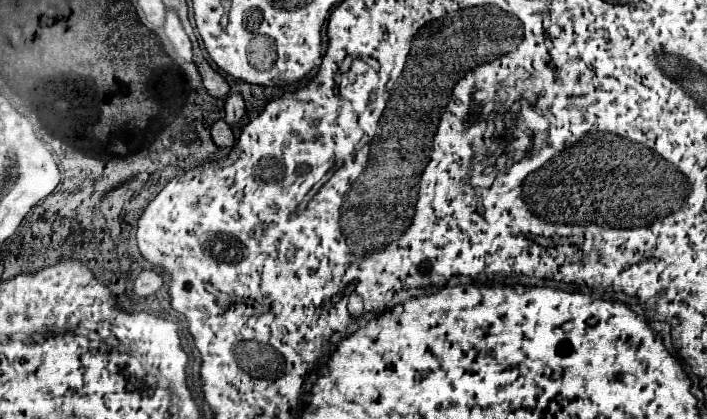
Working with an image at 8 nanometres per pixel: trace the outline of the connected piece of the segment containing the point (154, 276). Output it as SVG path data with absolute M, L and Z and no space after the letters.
M143 271L137 281L135 281L135 293L137 295L151 295L155 291L159 291L165 285L165 279L161 273L157 271Z

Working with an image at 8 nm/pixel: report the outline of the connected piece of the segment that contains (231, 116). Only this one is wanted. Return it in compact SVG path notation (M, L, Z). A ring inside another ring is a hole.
M229 95L227 101L225 101L225 113L227 113L225 121L229 125L239 123L243 119L243 115L245 115L245 101L243 101L243 97L241 95Z

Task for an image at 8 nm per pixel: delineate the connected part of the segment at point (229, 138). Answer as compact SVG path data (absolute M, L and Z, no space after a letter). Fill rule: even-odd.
M217 121L211 127L211 137L213 137L213 141L215 141L217 147L231 147L235 143L233 131L231 131L231 127L225 121Z

